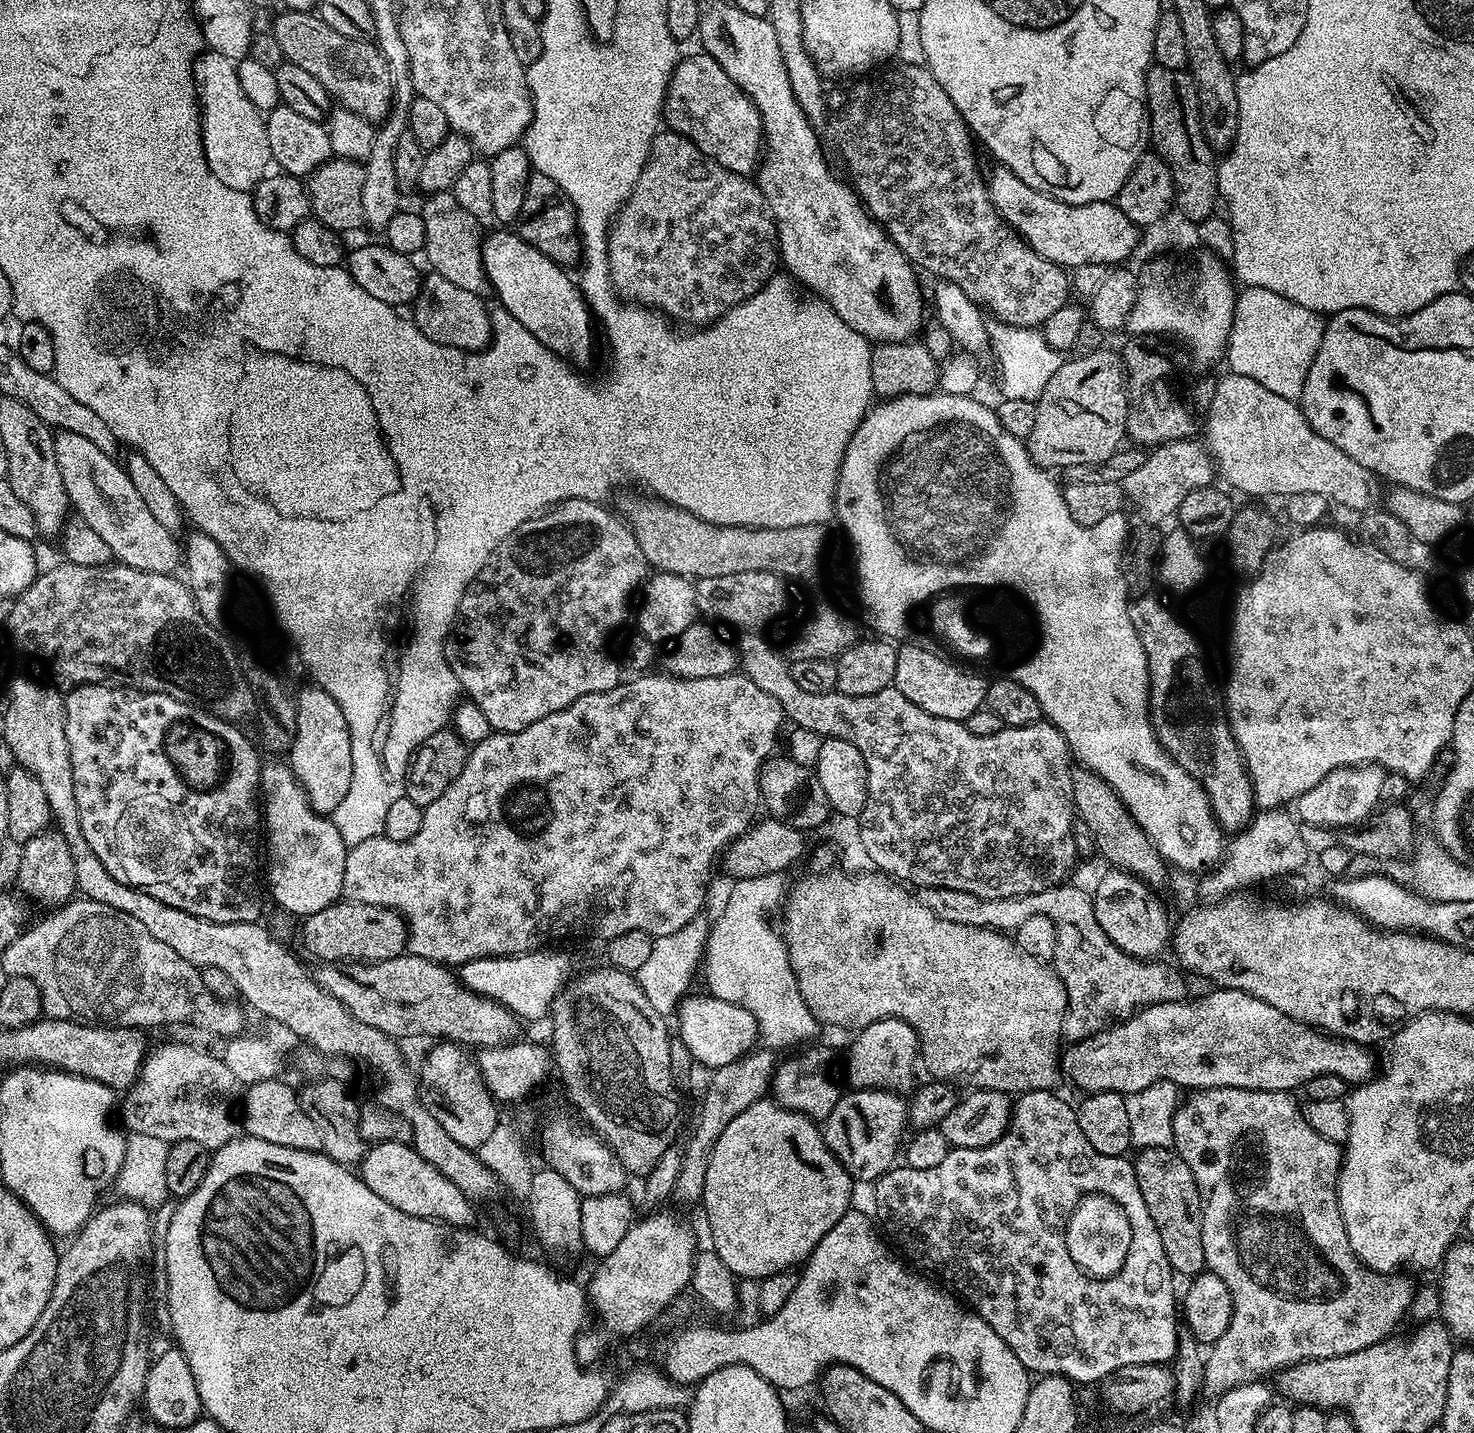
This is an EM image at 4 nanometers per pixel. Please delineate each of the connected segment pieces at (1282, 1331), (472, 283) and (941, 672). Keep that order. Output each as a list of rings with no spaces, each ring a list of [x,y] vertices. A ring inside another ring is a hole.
[[[1201,1088],[1193,1091],[1192,1096],[1188,1101],[1186,1099],[1179,1105],[1175,1112],[1175,1116],[1172,1117],[1173,1126],[1173,1138],[1174,1150],[1181,1156],[1186,1162],[1186,1166],[1190,1166],[1190,1174],[1194,1174],[1194,1182],[1198,1186],[1198,1194],[1200,1195],[1200,1205],[1202,1206],[1202,1214],[1204,1215],[1204,1221],[1202,1222],[1202,1240],[1208,1240],[1208,1232],[1212,1232],[1212,1240],[1220,1240],[1220,1248],[1216,1248],[1216,1244],[1212,1244],[1212,1252],[1208,1252],[1204,1256],[1212,1256],[1212,1265],[1207,1267],[1207,1271],[1215,1272],[1218,1278],[1228,1276],[1226,1286],[1232,1291],[1232,1321],[1230,1326],[1226,1330],[1226,1334],[1222,1334],[1222,1338],[1218,1338],[1216,1343],[1211,1345],[1209,1354],[1207,1353],[1206,1359],[1203,1361],[1202,1367],[1204,1370],[1204,1383],[1203,1387],[1208,1388],[1213,1392],[1213,1397],[1219,1397],[1226,1390],[1230,1390],[1234,1386],[1239,1384],[1250,1384],[1259,1381],[1264,1378],[1264,1375],[1275,1373],[1281,1368],[1289,1368],[1292,1364],[1301,1364],[1303,1360],[1325,1360],[1326,1358],[1338,1358],[1339,1356],[1345,1356],[1346,1354],[1354,1354],[1358,1350],[1366,1350],[1366,1346],[1374,1346],[1378,1342],[1389,1339],[1393,1335],[1392,1331],[1396,1328],[1396,1323],[1399,1322],[1403,1316],[1409,1315],[1412,1306],[1412,1297],[1414,1295],[1414,1284],[1404,1277],[1404,1274],[1381,1274],[1372,1271],[1372,1269],[1366,1267],[1365,1264],[1360,1261],[1356,1256],[1356,1251],[1350,1246],[1350,1238],[1346,1234],[1346,1226],[1344,1225],[1344,1219],[1340,1213],[1340,1203],[1338,1202],[1338,1182],[1340,1181],[1340,1161],[1342,1159],[1341,1145],[1330,1142],[1326,1138],[1322,1138],[1322,1134],[1318,1134],[1310,1126],[1310,1122],[1304,1117],[1304,1108],[1301,1105],[1296,1105],[1295,1095],[1292,1092],[1267,1092],[1266,1090],[1246,1090],[1245,1088]],[[1252,1228],[1256,1228],[1256,1240],[1260,1240],[1260,1248],[1252,1248],[1252,1260],[1256,1260],[1256,1264],[1252,1264],[1252,1268],[1256,1268],[1256,1280],[1248,1280],[1248,1272],[1244,1272],[1244,1280],[1240,1280],[1240,1268],[1248,1268],[1248,1244],[1236,1244],[1236,1248],[1232,1248],[1232,1244],[1228,1244],[1228,1236],[1232,1236],[1232,1232],[1240,1232],[1240,1236],[1248,1236],[1248,1232],[1252,1232]],[[1224,1256],[1228,1256],[1228,1264],[1220,1264],[1220,1260],[1224,1260]]]
[[[451,191],[431,193],[425,200],[424,208],[420,213],[423,218],[423,225],[426,226],[426,242],[424,243],[424,258],[427,258],[429,269],[432,272],[442,274],[442,278],[454,282],[454,286],[462,286],[462,290],[470,290],[474,295],[483,297],[484,291],[489,291],[490,285],[488,275],[484,269],[484,240],[480,236],[481,221],[474,218],[467,210],[458,206],[458,198],[452,196]]]
[[[904,642],[899,645],[898,652],[902,657],[902,668],[908,673],[897,675],[894,687],[914,706],[922,706],[926,714],[934,714],[938,718],[950,718],[951,720],[964,721],[974,714],[974,710],[985,707],[988,699],[988,684],[980,676],[959,668],[956,664],[950,664],[941,660],[939,651],[933,650],[930,654],[924,654],[924,646],[919,643]],[[916,664],[922,665],[916,668]],[[913,671],[913,672],[912,672]]]

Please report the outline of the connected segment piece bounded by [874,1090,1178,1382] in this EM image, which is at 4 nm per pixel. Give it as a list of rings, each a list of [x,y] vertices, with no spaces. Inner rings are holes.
[[[1055,1091],[1025,1092],[1012,1105],[1012,1118],[1008,1121],[1008,1130],[990,1146],[981,1148],[952,1148],[946,1154],[946,1159],[939,1166],[930,1166],[930,1170],[914,1170],[907,1166],[896,1166],[884,1173],[875,1181],[876,1188],[876,1212],[880,1215],[879,1223],[884,1223],[883,1231],[896,1239],[896,1244],[905,1252],[907,1259],[922,1270],[925,1264],[928,1267],[923,1271],[943,1280],[949,1289],[953,1284],[956,1287],[953,1293],[971,1311],[980,1316],[1014,1350],[1018,1362],[1032,1374],[1059,1374],[1075,1382],[1080,1376],[1093,1376],[1097,1382],[1103,1381],[1120,1367],[1134,1366],[1135,1364],[1154,1363],[1167,1365],[1168,1356],[1177,1355],[1176,1341],[1178,1331],[1178,1292],[1172,1289],[1171,1280],[1174,1273],[1170,1262],[1166,1258],[1166,1250],[1162,1250],[1162,1238],[1158,1238],[1158,1226],[1154,1218],[1150,1218],[1150,1210],[1146,1210],[1146,1198],[1142,1198],[1142,1190],[1138,1186],[1136,1169],[1131,1159],[1124,1156],[1107,1156],[1098,1154],[1094,1146],[1086,1140],[1086,1134],[1082,1134],[1082,1126],[1078,1124],[1076,1108],[1068,1105],[1060,1096],[1055,1096]],[[1099,1204],[1113,1204],[1122,1215],[1128,1219],[1132,1227],[1132,1233],[1119,1232],[1112,1228],[1108,1220],[1096,1207]],[[1095,1252],[1108,1252],[1108,1273],[1103,1276],[1100,1272],[1083,1272],[1076,1259],[1084,1260]]]

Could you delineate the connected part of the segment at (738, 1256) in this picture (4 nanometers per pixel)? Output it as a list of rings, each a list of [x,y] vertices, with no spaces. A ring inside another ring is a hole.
[[[775,1099],[758,1100],[726,1126],[706,1166],[702,1207],[712,1231],[710,1248],[736,1278],[745,1276],[759,1282],[766,1276],[795,1269],[807,1261],[818,1242],[853,1207],[852,1180],[853,1173],[826,1146],[817,1121],[781,1108]]]

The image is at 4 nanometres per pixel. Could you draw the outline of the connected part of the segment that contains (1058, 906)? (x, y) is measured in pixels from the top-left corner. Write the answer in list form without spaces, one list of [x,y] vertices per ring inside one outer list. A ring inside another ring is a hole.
[[[1061,882],[1054,888],[1005,900],[987,900],[949,888],[925,888],[918,897],[927,908],[934,910],[934,914],[938,914],[938,918],[946,918],[946,922],[993,928],[1005,934],[1035,915],[1048,918],[1057,932],[1054,967],[1068,995],[1068,1011],[1064,1014],[1062,1033],[1065,1041],[1079,1042],[1091,1036],[1096,1026],[1092,1024],[1098,1023],[1103,1016],[1119,1017],[1133,1010],[1149,1008],[1151,1004],[1185,999],[1184,980],[1175,967],[1172,969],[1156,964],[1160,962],[1140,960],[1122,951],[1104,933],[1102,926],[1098,926],[1092,896],[1068,883]]]

